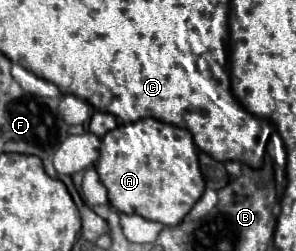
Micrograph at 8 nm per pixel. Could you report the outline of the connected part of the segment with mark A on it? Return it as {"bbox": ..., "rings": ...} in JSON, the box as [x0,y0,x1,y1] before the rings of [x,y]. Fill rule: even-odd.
{"bbox":[96,117,204,225],"rings":[[[152,117],[118,125],[114,131],[108,131],[102,137],[96,171],[114,209],[126,215],[140,215],[162,225],[182,223],[204,193],[196,145],[188,129],[180,129]]]}

